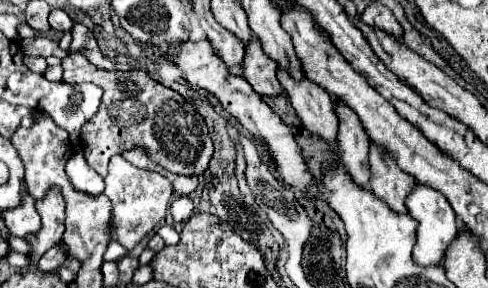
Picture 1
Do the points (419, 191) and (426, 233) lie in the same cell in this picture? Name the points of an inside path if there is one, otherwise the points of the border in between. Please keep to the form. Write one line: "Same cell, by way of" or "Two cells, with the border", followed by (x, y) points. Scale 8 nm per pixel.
Same cell, by way of (419, 210), (427, 229)

